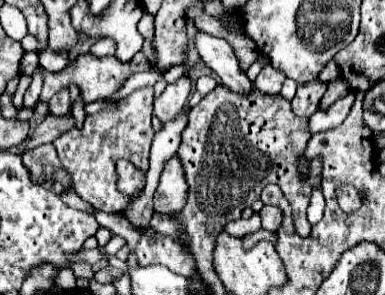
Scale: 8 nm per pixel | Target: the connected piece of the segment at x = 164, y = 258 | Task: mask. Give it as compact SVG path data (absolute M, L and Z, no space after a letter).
M145 236L145 238L141 238L141 242L137 242L135 256L141 266L163 264L169 270L175 268L173 270L175 274L181 274L187 278L197 272L193 254L183 252L181 246L171 236L157 236L157 238Z

